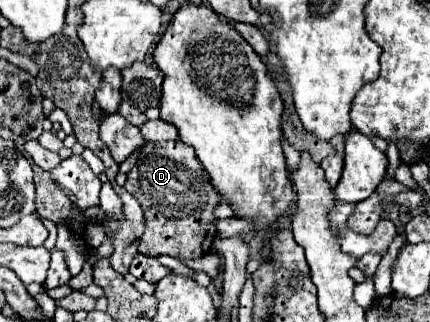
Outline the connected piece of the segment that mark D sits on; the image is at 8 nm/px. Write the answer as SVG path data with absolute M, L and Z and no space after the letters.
M150 142L140 150L136 166L128 172L124 188L144 210L146 230L138 252L144 256L172 256L178 260L202 258L216 238L214 208L224 198L214 190L196 152L184 142Z

